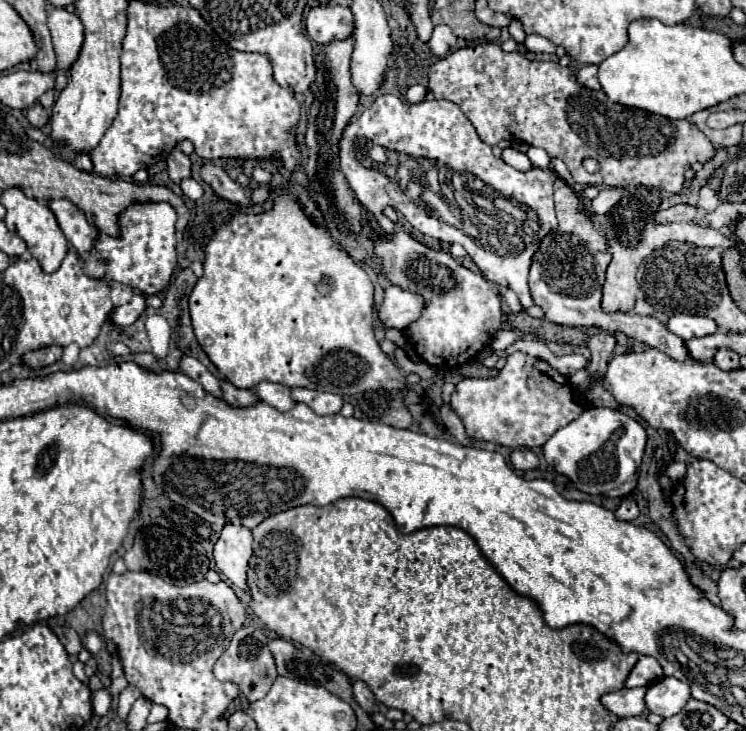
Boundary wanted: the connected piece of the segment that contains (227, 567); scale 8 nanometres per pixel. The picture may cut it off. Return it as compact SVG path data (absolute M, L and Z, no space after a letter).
M224 525L216 545L214 545L214 561L216 571L222 573L232 585L248 591L246 585L246 569L252 557L252 531L244 525Z

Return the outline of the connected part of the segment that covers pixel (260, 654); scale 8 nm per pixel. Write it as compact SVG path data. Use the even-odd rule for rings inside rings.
M244 625L242 629L238 629L234 633L232 641L230 641L230 647L216 661L214 675L220 681L236 683L240 687L240 693L246 697L248 703L254 703L254 701L262 699L268 693L268 689L272 687L272 683L276 681L276 677L278 677L272 653L268 651L268 637L266 637L266 633L260 627L256 627L256 625Z

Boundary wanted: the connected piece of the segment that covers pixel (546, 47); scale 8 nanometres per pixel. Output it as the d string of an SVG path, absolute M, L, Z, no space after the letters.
M528 35L524 45L526 45L528 51L534 51L534 53L554 53L556 51L556 47L548 39L544 39L540 35Z

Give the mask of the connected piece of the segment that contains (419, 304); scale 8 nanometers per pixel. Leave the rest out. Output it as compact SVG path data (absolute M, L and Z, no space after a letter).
M386 287L386 295L376 315L384 329L406 329L412 321L420 317L424 309L424 299L412 295L410 291L400 291L400 287Z

